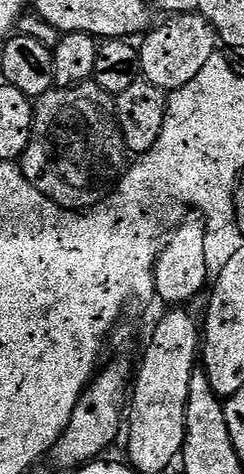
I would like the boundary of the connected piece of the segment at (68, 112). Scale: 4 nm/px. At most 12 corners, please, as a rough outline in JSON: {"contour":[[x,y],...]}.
{"contour":[[93,82],[34,101],[23,176],[90,208],[124,171],[115,97]]}

